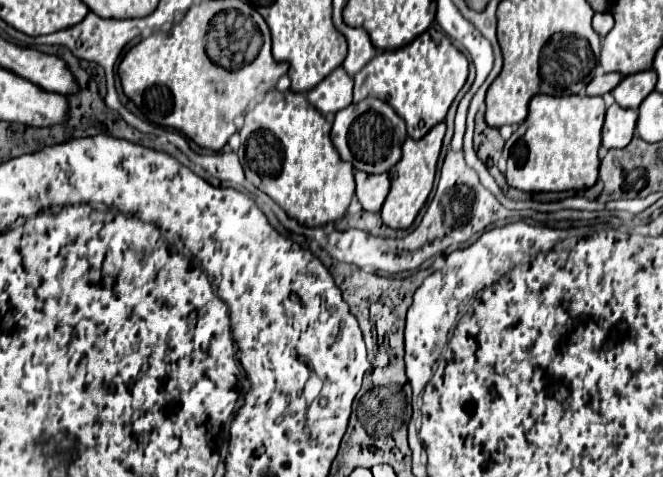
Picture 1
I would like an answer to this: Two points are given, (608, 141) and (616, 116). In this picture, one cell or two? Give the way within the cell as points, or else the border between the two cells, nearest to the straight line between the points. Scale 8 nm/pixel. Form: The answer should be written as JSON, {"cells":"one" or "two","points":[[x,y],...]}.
{"cells":"one","points":[[614,129]]}

